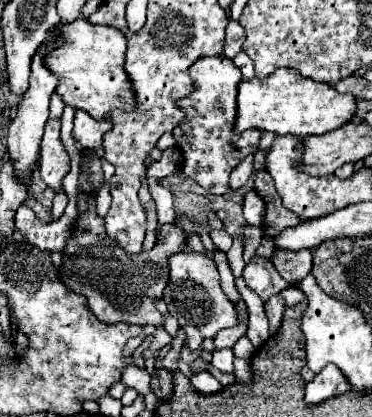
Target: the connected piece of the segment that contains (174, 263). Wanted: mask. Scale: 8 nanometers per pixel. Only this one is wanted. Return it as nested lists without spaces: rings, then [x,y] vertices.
[[[184,250],[172,254],[168,258],[168,266],[170,266],[170,278],[162,298],[168,304],[168,312],[178,320],[180,328],[186,332],[188,336],[186,344],[190,350],[198,350],[206,338],[214,338],[220,330],[230,328],[238,322],[232,302],[224,296],[220,288],[220,276],[210,256]]]

